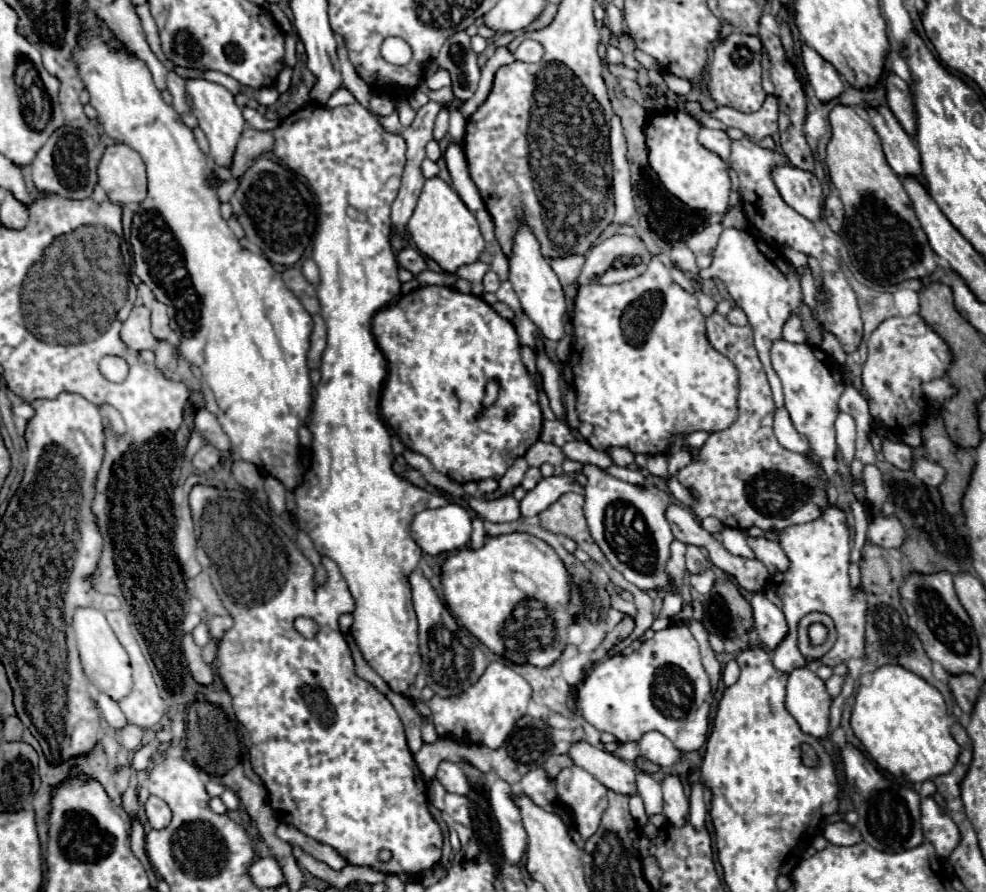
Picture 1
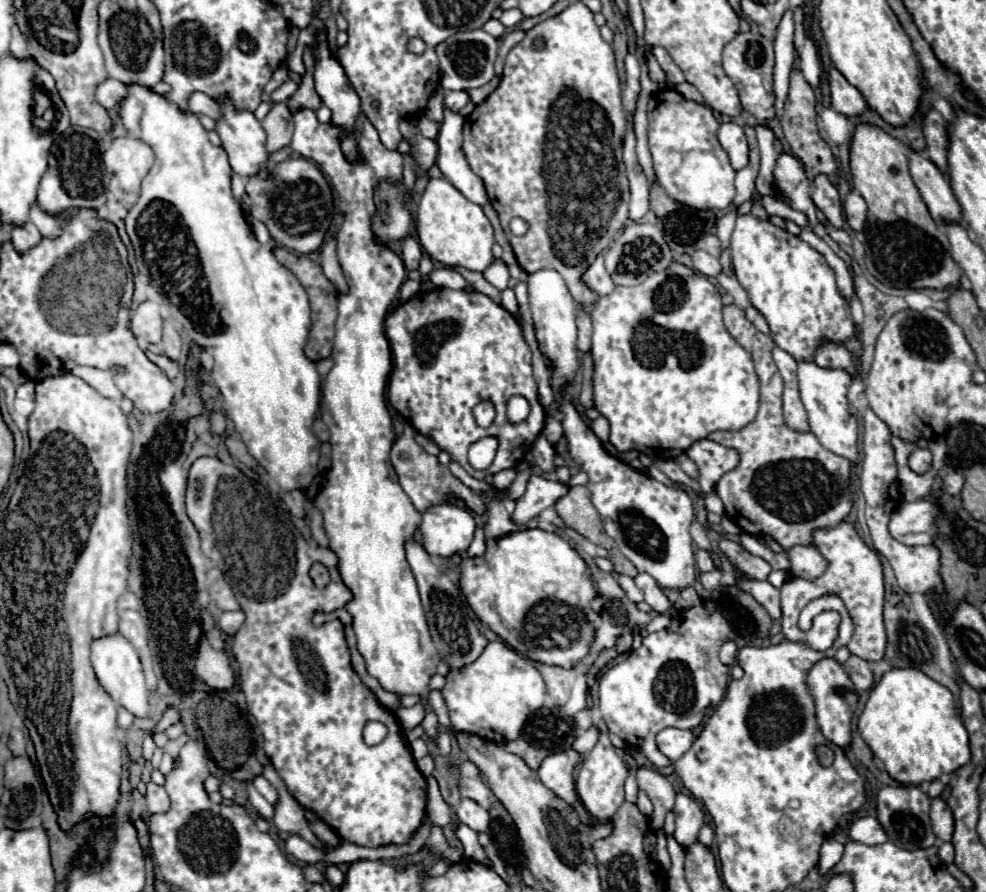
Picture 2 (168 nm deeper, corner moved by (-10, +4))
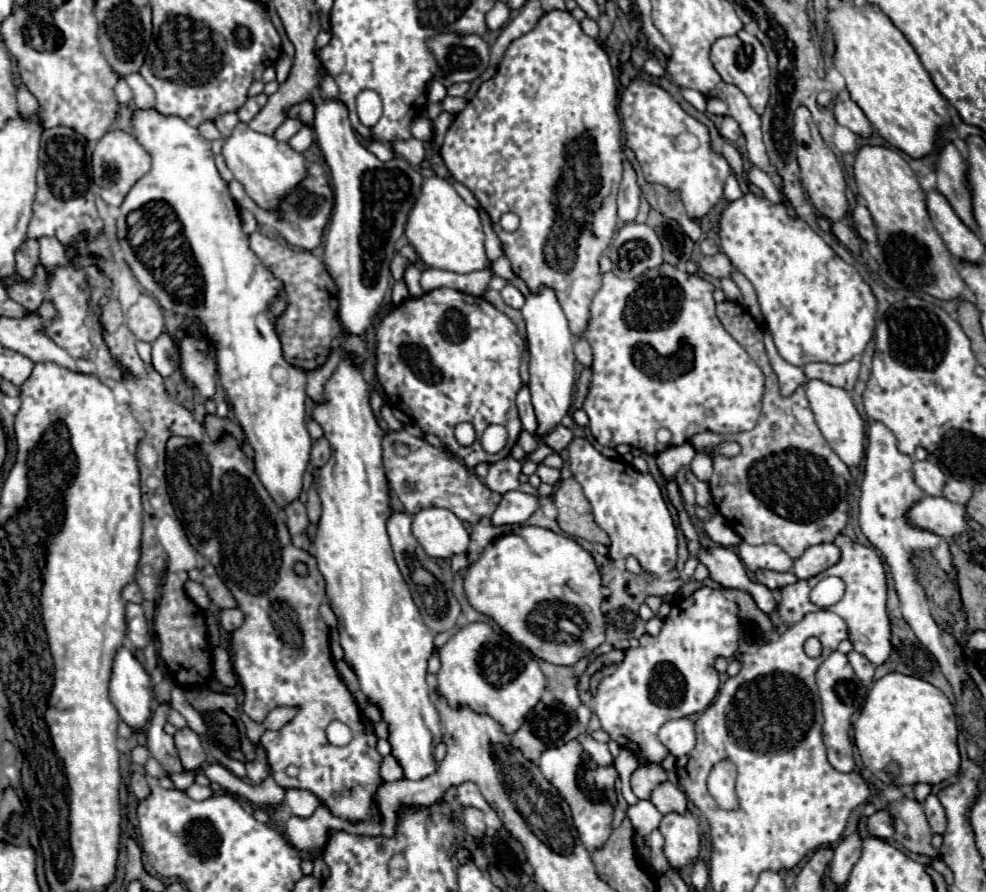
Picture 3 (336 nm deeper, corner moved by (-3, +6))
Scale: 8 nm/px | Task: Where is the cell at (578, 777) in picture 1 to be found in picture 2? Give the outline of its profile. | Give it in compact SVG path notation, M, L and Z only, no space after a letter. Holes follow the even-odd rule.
M603 737L593 751L583 759L583 763L579 765L579 775L575 779L575 791L579 801L583 803L583 807L587 809L587 813L599 821L599 823L607 823L615 811L621 807L621 803L625 801L625 779L629 775L629 769L625 765L625 761L621 759L621 755L617 753L617 749L611 745L611 741L607 737Z

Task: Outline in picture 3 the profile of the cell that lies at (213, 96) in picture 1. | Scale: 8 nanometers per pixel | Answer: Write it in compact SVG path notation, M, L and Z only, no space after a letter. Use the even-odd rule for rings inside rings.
M238 123L232 135L226 139L222 155L226 159L228 169L234 173L234 179L240 181L246 189L246 193L252 197L252 201L266 209L276 211L280 201L300 185L300 181L308 175L308 159L294 151L288 143L278 143L270 135L262 135L252 131L246 123Z

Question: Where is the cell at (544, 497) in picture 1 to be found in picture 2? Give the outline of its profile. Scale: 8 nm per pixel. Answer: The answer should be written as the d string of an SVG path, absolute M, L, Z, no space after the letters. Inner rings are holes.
M531 475L525 495L515 503L513 521L519 525L527 523L529 519L537 517L543 509L553 507L563 495L567 495L567 491L569 491L569 485L563 481Z

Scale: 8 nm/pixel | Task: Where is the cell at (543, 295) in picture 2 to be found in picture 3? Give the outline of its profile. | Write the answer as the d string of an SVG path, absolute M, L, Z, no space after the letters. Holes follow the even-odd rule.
M542 289L540 293L530 293L522 315L526 319L528 329L528 351L530 351L530 395L532 395L532 407L536 413L536 437L544 439L568 413L572 403L572 387L574 387L574 335L568 329L568 321L558 305L558 299L552 289Z

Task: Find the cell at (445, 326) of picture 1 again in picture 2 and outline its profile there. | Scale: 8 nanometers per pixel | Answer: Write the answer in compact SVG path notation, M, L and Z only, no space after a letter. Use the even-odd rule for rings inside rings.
M435 287L431 291L419 291L407 303L391 311L385 319L385 335L389 339L393 353L393 371L389 377L389 393L387 393L389 403L413 425L417 433L433 439L439 445L439 449L447 451L451 459L457 461L471 477L485 479L487 475L511 469L531 451L531 443L543 431L547 415L545 407L539 403L537 383L531 373L531 349L523 339L521 325L507 309L503 309L499 303L491 301L487 295L479 291L465 291L465 289L453 291L445 287ZM511 395L523 395L531 405L529 417L519 425L511 425L505 419L505 405ZM483 399L491 399L497 411L493 425L487 429L479 427L473 419L473 407ZM487 435L499 437L497 457L489 469L477 471L469 465L467 451L471 443Z

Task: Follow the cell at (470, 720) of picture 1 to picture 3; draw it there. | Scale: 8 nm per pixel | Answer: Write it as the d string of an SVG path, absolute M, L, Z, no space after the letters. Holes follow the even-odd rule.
M474 621L456 631L440 649L442 667L436 677L440 693L452 707L466 705L476 713L486 713L496 719L506 733L516 733L524 723L526 713L538 702L560 705L546 686L547 679L538 667L536 657L514 643L506 633L484 621Z

